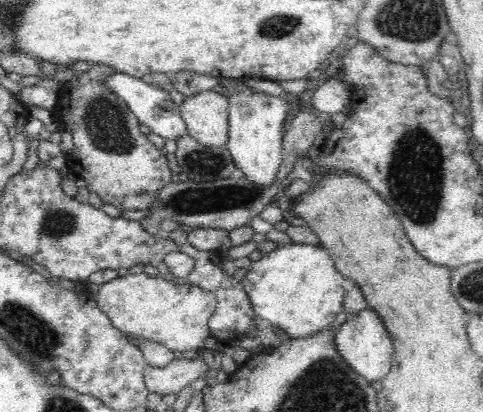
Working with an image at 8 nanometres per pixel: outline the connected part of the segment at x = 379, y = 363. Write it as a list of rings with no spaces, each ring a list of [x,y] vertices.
[[[368,309],[360,311],[356,315],[349,315],[347,320],[336,332],[336,348],[342,358],[368,382],[373,383],[384,380],[392,368],[395,350],[392,337],[388,334],[386,326],[377,311]]]

